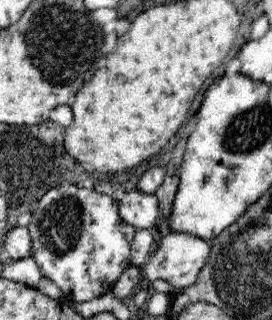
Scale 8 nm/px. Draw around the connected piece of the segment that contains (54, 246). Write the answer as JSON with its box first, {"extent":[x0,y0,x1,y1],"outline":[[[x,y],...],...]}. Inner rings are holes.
{"extent":[27,185,139,303],"outline":[[[74,185],[50,189],[41,197],[38,209],[33,212],[32,222],[27,227],[32,241],[31,256],[39,265],[43,277],[54,281],[63,295],[69,295],[78,303],[96,299],[113,289],[120,273],[132,264],[132,239],[139,231],[123,221],[119,215],[118,201],[112,196],[96,193],[92,189],[78,189]]]}

